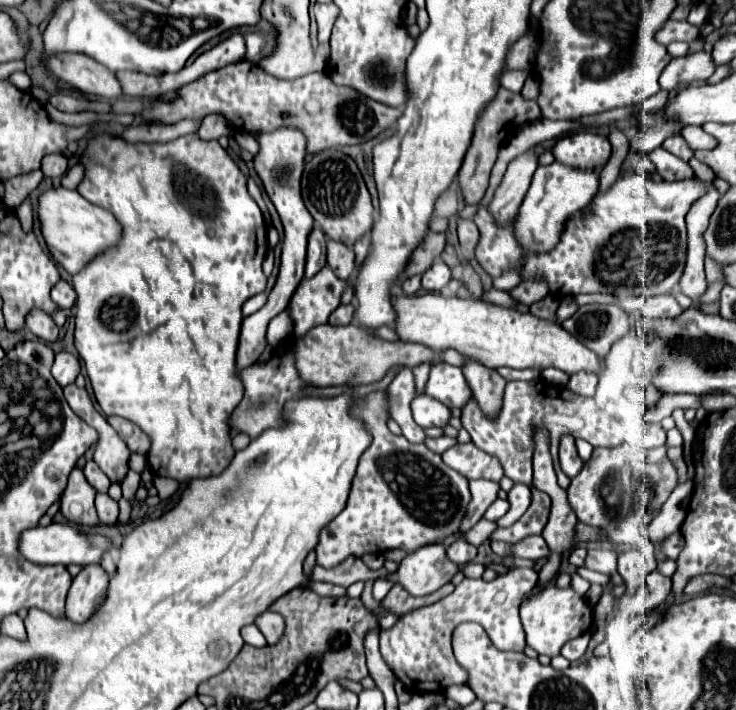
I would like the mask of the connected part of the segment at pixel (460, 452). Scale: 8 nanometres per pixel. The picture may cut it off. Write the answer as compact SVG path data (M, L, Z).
M472 442L456 444L456 446L448 448L442 454L442 460L446 466L454 468L456 472L466 476L468 480L474 480L474 478L500 480L502 478L500 462L494 456L476 448Z

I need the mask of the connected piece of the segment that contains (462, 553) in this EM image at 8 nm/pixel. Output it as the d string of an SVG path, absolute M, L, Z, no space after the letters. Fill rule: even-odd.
M456 540L454 544L450 544L450 548L446 550L446 556L458 564L458 566L466 566L470 560L474 560L476 556L476 546L472 546L466 540Z

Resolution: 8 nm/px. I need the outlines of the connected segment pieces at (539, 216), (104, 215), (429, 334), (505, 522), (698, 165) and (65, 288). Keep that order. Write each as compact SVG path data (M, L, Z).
M552 162L550 166L538 166L532 178L532 186L516 218L516 234L520 242L534 252L552 250L556 246L556 240L560 238L560 232L568 216L572 216L580 208L586 208L596 196L598 188L600 188L600 170L592 168L582 170L560 162Z
M54 188L40 196L38 216L42 222L42 234L48 244L50 254L62 264L70 274L80 272L96 256L104 254L108 248L116 248L122 240L122 226L112 212L88 202L76 190Z
M436 292L422 296L394 296L396 308L396 332L404 342L418 342L436 352L454 348L462 356L472 356L488 368L556 368L568 376L578 372L600 374L604 360L588 346L580 344L560 324L536 318L532 314L520 314L512 308L488 304L474 298L446 298Z
M514 484L512 490L508 492L508 502L510 502L510 510L497 522L500 527L512 526L526 512L532 502L530 488L524 484Z
M692 158L692 160L690 160L690 166L692 166L694 174L696 174L698 178L702 178L702 180L714 180L714 178L716 178L716 176L714 176L714 172L712 172L712 168L710 168L710 166L706 166L706 164L702 164L702 162L698 162L696 158Z
M60 280L60 282L52 288L52 300L54 300L54 304L56 304L58 308L70 310L70 308L74 306L74 302L76 302L76 292L74 292L74 288L72 288L68 282Z

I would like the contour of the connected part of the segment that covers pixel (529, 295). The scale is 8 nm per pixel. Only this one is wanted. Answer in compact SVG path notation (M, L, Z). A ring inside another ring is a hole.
M520 282L510 294L516 302L530 306L530 304L542 300L548 294L548 288L544 288L544 284L540 284L540 282Z

